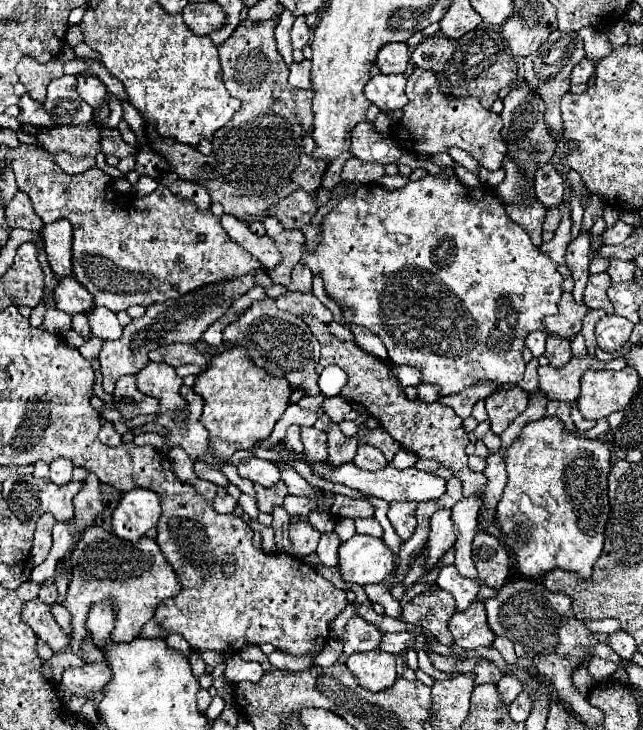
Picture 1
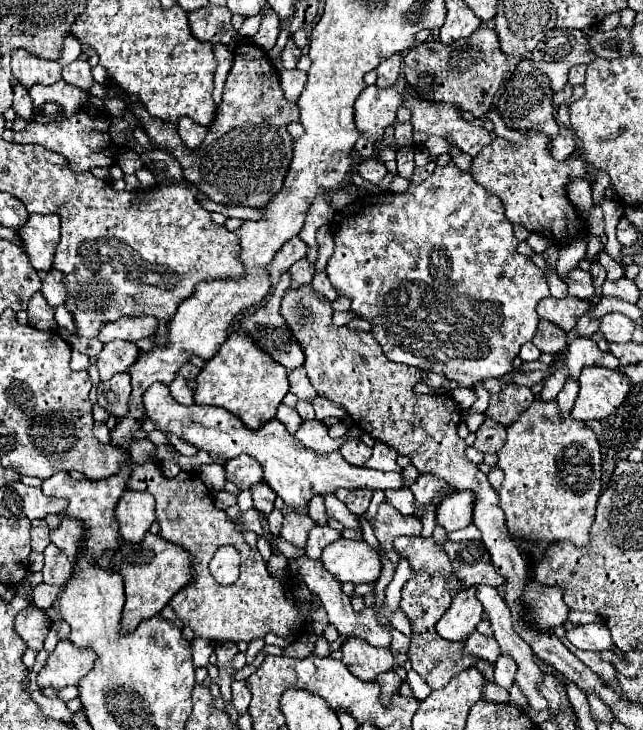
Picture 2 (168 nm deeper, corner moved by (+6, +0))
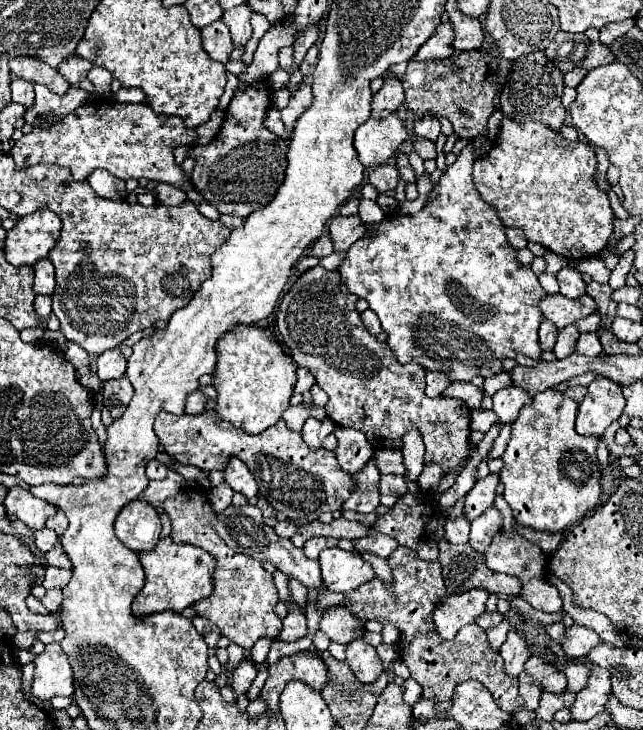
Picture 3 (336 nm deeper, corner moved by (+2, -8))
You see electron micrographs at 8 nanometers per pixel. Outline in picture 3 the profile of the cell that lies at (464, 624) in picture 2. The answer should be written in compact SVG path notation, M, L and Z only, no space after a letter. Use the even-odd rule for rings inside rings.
M468 590L460 596L448 596L434 610L434 626L444 640L452 640L458 630L466 624L474 624L476 618L484 612L484 604L490 592L486 590Z

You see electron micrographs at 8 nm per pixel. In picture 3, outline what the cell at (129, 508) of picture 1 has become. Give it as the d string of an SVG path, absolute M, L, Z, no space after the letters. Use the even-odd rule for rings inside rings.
M132 500L126 504L116 522L116 536L134 552L152 550L160 540L160 516L146 500Z

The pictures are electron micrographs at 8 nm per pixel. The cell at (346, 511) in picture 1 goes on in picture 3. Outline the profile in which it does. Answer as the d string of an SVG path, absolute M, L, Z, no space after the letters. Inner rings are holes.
M370 460L358 474L356 478L356 488L352 490L350 498L344 502L342 510L354 510L360 514L370 514L380 506L380 492L378 492L378 480L380 472L376 468L376 462Z

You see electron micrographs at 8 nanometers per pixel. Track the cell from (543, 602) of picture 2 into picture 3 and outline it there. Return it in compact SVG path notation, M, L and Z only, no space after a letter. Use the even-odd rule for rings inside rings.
M498 532L492 540L492 544L486 550L486 564L495 572L517 576L522 580L522 598L528 598L528 604L542 612L562 612L562 596L558 588L546 582L546 570L548 570L548 556L540 550L540 546L528 542L526 538L514 534L502 534Z

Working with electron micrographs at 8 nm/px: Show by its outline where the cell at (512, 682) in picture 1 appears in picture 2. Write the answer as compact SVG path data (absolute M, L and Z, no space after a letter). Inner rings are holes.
M500 654L494 664L496 684L508 690L514 684L514 674L516 674L516 662L508 654Z

